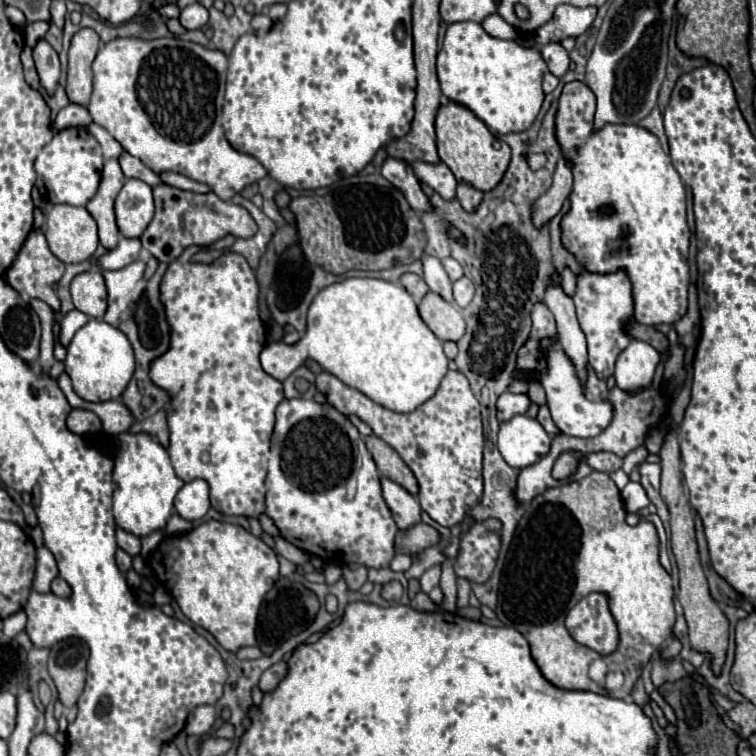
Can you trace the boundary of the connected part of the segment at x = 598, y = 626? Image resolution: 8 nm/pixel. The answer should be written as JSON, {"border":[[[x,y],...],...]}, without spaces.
{"border":[[[590,593],[566,615],[566,629],[574,641],[608,655],[618,647],[618,629],[602,593]]]}

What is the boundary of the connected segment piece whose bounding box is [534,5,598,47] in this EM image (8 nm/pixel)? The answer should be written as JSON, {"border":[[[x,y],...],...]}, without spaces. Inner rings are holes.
{"border":[[[558,5],[554,17],[534,31],[534,39],[542,47],[550,41],[560,41],[564,37],[578,37],[592,25],[597,10],[594,6],[580,9],[574,5]]]}

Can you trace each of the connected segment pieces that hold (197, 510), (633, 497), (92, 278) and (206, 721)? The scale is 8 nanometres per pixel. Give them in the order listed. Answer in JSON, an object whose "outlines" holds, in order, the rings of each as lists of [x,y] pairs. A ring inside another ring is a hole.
{"outlines":[[[[196,479],[186,483],[176,499],[174,499],[174,507],[178,511],[178,515],[186,521],[196,521],[202,519],[206,515],[206,511],[210,509],[210,501],[208,501],[208,483],[204,479]]],[[[632,481],[624,487],[622,499],[624,499],[626,511],[630,511],[630,513],[636,513],[636,511],[640,511],[640,509],[644,509],[644,507],[650,505],[648,495],[644,493],[642,485],[640,485],[640,483],[632,483]]],[[[92,269],[74,277],[70,285],[70,293],[74,299],[74,307],[86,313],[92,319],[102,319],[106,313],[106,285],[102,271]]],[[[200,705],[190,713],[186,727],[184,727],[184,733],[186,735],[204,735],[210,731],[214,721],[216,721],[214,707],[212,705]]]]}

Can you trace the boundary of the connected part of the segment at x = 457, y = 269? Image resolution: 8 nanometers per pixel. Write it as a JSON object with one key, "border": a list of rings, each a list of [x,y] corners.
{"border":[[[452,257],[442,259],[442,265],[444,265],[444,269],[446,269],[446,273],[448,273],[448,277],[450,277],[452,281],[456,281],[456,279],[460,279],[460,277],[464,275],[462,265],[460,265],[456,259],[452,259]]]}

